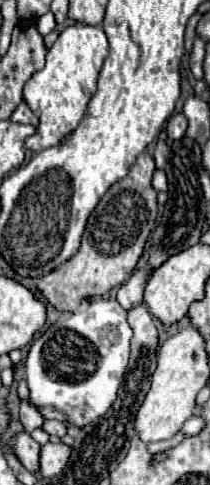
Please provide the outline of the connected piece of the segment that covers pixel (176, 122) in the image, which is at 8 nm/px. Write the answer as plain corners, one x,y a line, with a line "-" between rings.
176,113
168,119
166,123
166,133
170,139
182,139
184,133
186,133
186,127
188,127
188,119
184,117
184,113

